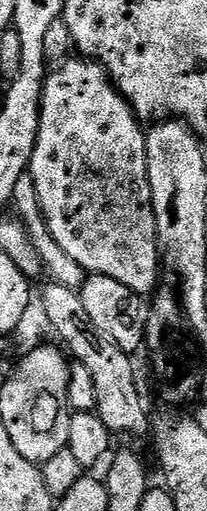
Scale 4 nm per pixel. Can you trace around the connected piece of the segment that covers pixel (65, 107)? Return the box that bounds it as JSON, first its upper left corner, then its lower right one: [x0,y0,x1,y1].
[30,58,162,297]

